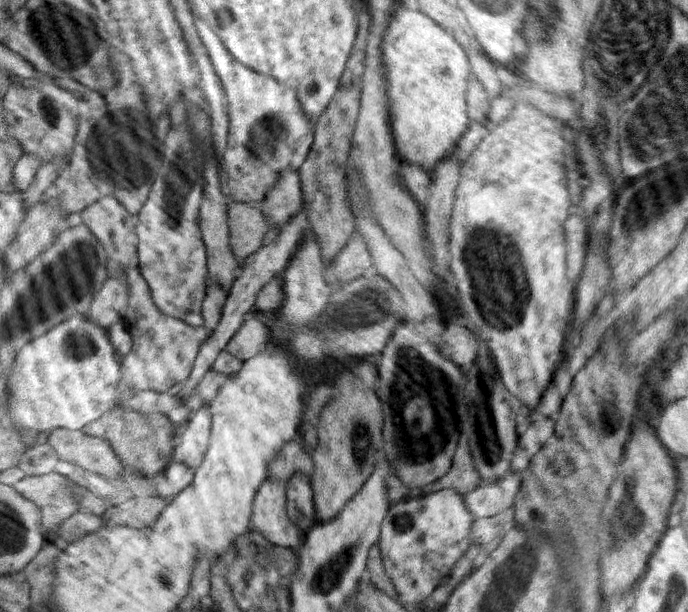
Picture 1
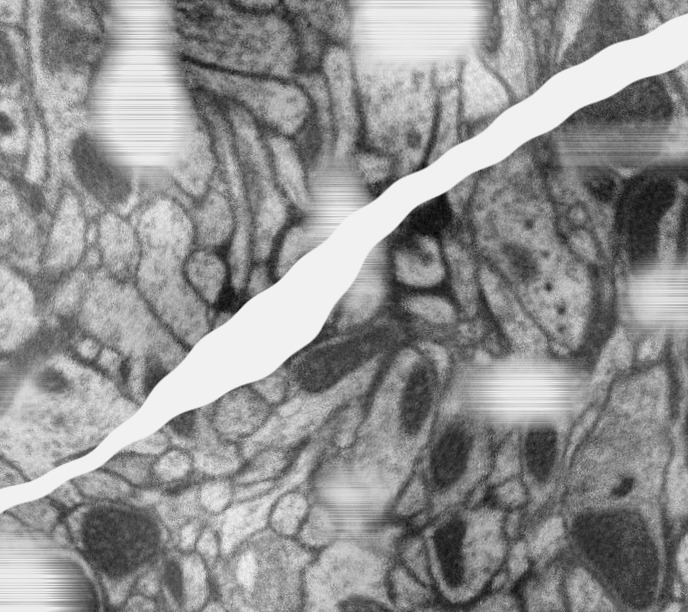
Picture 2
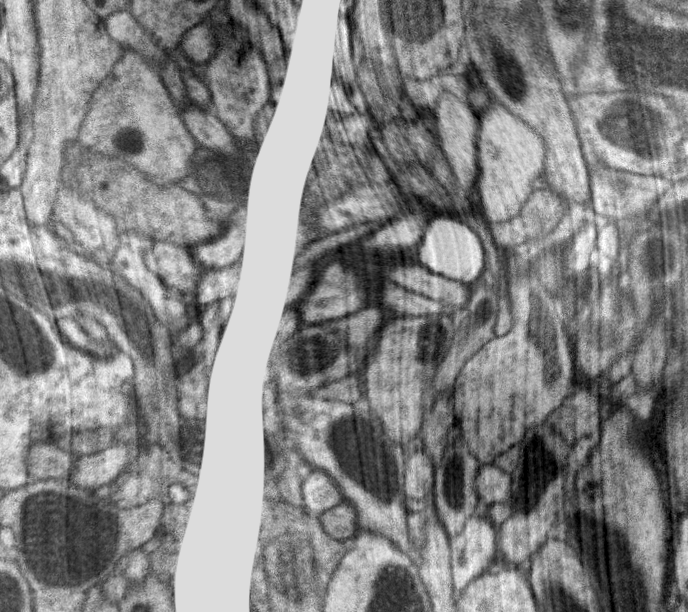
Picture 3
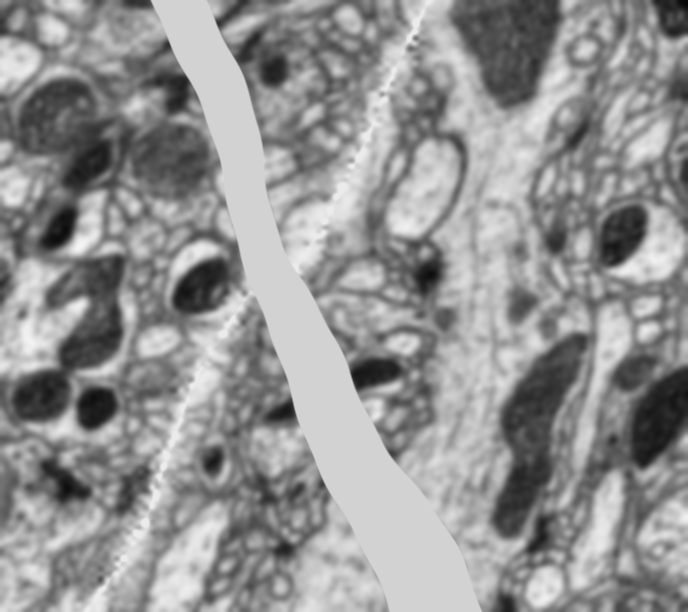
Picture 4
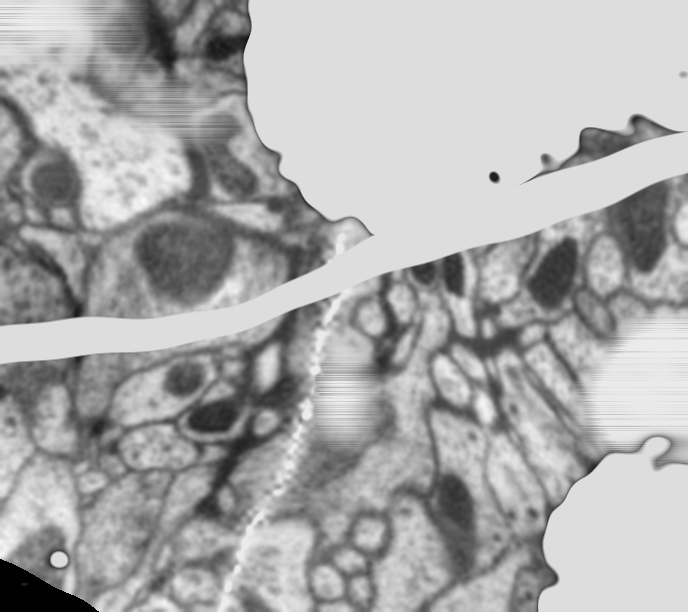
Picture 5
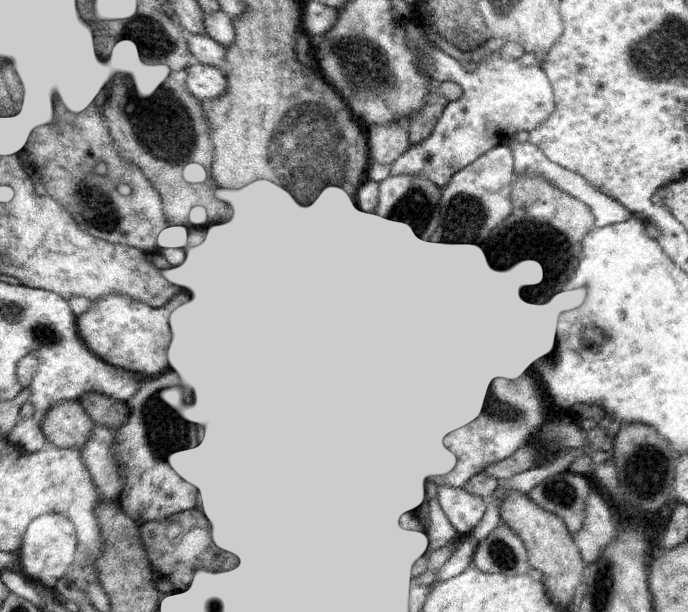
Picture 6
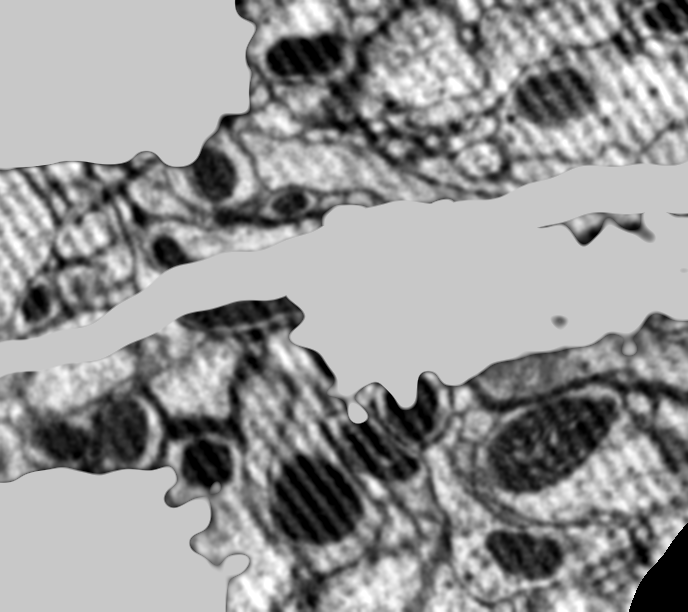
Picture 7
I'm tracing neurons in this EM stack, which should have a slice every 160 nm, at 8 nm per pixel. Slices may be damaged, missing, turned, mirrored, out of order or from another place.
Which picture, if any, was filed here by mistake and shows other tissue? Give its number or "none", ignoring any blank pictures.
4

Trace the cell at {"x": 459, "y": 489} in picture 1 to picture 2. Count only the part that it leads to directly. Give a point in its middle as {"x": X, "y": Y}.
{"x": 506, "y": 466}

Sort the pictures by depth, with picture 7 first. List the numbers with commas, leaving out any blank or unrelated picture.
7, 6, 5, 3, 2, 1

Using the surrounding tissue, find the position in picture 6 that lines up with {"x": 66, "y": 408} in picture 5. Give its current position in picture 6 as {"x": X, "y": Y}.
{"x": 550, "y": 131}

